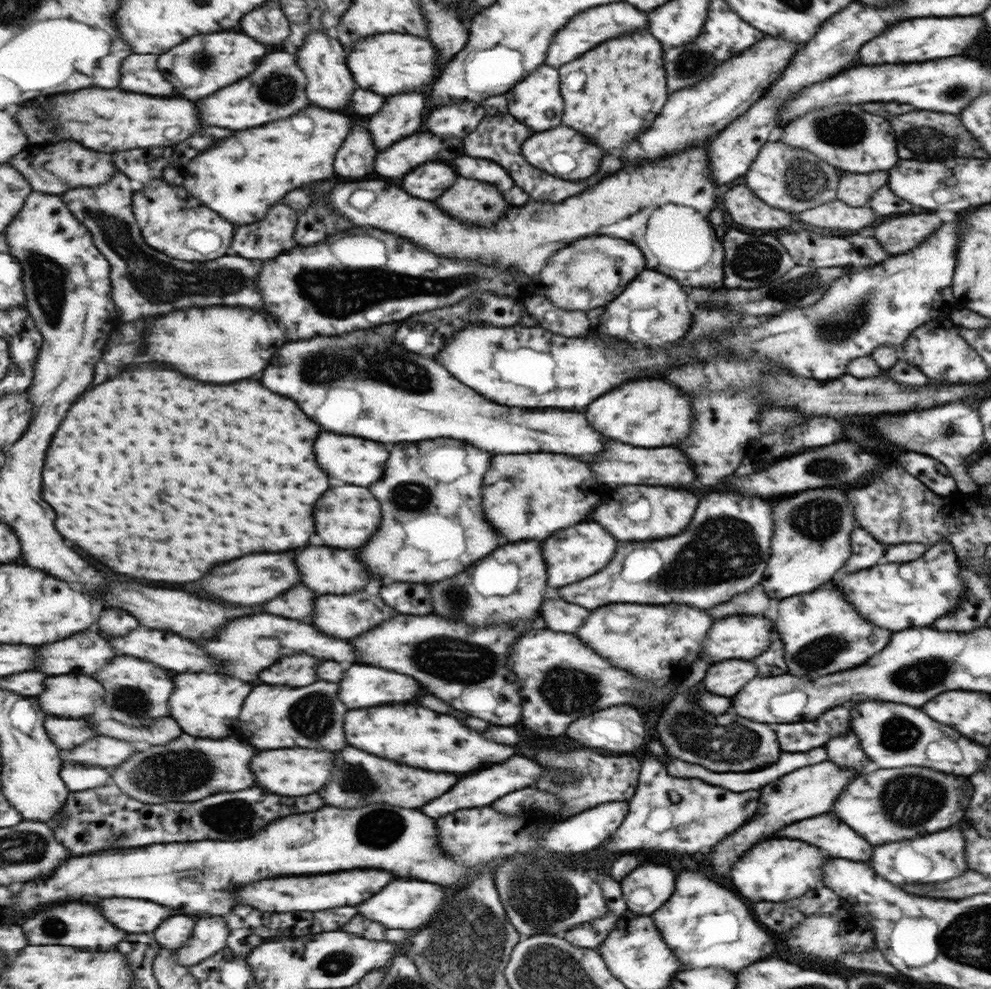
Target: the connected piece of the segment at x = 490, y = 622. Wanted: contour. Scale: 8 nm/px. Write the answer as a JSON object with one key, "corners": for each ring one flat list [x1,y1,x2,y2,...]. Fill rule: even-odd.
{"corners":[[529,540,523,544,507,544,503,548,497,548,491,556,495,556,503,564,513,562,519,566,517,590,509,596,489,596,487,598,476,590,475,586,471,586,473,584,473,576,471,576,473,568,467,568,463,574,457,574,449,580,443,580,443,582,437,582,431,586,431,600,433,600,435,614,461,624,469,624,469,626,499,626,499,624,507,624,507,622,535,620,537,608,541,604,541,596,545,596,543,594,543,590,545,590,545,562,541,558,539,542]]}

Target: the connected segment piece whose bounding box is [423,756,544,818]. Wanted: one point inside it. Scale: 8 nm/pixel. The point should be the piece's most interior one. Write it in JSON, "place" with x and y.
{"place":[484,787]}

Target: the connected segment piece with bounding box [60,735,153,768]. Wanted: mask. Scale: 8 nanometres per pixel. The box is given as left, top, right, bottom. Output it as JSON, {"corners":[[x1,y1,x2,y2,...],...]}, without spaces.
{"corners":[[99,735,91,738,75,750,60,750,63,762,93,764,95,766,118,767,133,754,150,749,148,742,127,742,111,736]]}

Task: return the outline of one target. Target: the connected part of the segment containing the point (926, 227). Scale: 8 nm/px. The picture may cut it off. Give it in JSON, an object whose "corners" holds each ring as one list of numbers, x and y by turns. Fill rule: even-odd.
{"corners":[[911,214,901,218,891,218,873,228,875,241,882,249,894,255,918,247,931,232,941,226,941,220,935,214]]}

